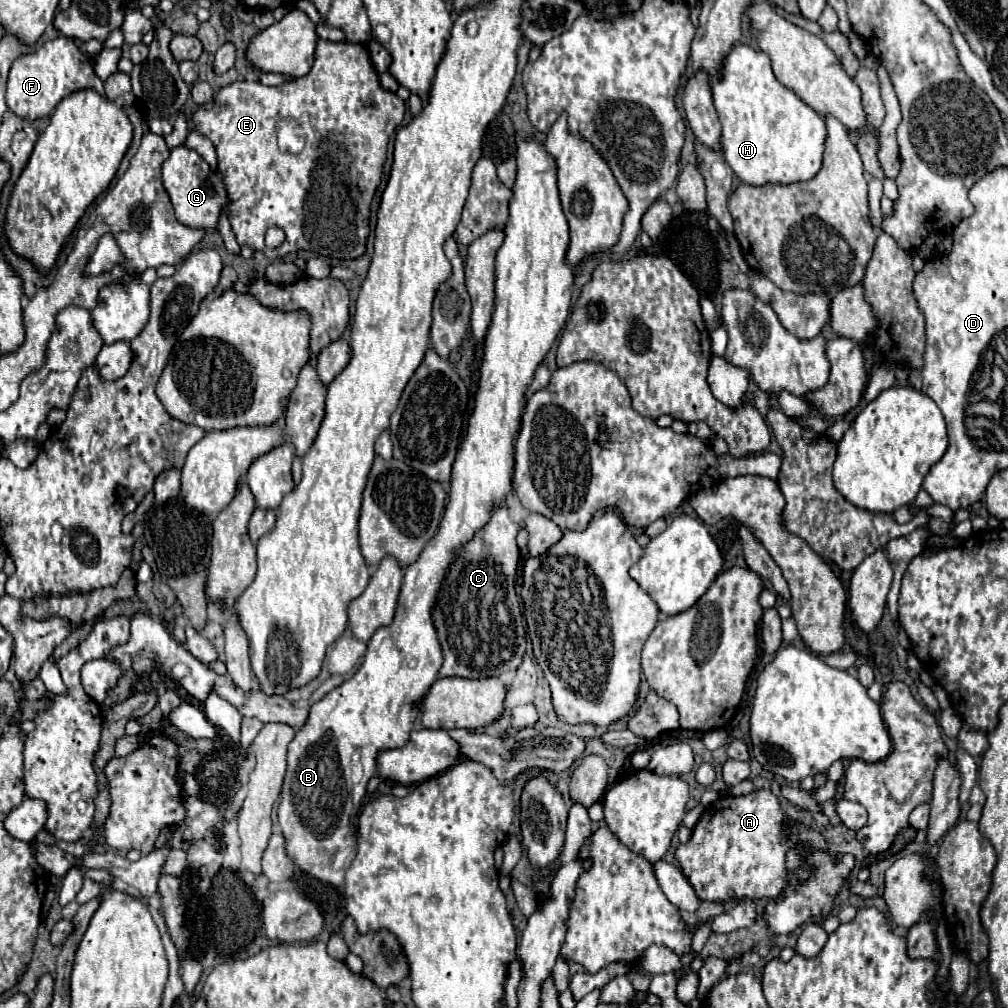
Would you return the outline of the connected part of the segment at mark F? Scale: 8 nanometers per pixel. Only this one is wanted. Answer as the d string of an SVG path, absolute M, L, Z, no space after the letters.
M60 35L58 39L46 41L34 51L14 59L8 77L6 103L10 111L16 113L18 117L38 119L38 117L48 117L64 97L80 89L94 89L100 95L104 95L104 83L96 77L90 57L78 49L74 39Z

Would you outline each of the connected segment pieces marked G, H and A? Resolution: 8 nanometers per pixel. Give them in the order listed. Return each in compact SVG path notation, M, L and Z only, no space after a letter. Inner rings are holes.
M184 145L170 149L170 157L162 163L162 183L168 191L176 217L180 223L188 227L202 227L206 231L214 231L218 223L220 209L226 205L226 189L222 183L222 175L212 173L210 165L202 161L202 157Z
M734 45L712 77L712 95L722 125L722 155L742 183L796 183L820 171L826 143L824 119L774 77L766 53Z
M756 789L750 795L720 797L718 801L708 805L704 809L700 821L696 823L690 841L676 849L676 857L680 861L682 873L686 875L690 885L694 887L696 895L702 901L714 903L714 901L730 899L730 891L738 899L776 899L776 897L780 897L790 883L806 883L814 875L814 865L808 861L808 855L816 849L830 851L826 837L820 831L810 829L802 821L796 821L796 819L788 817L786 813L782 813L780 801L772 791ZM788 819L794 823L792 827L786 827ZM796 847L802 849L802 865L794 873L790 873L786 867L786 855L790 849L796 849Z

